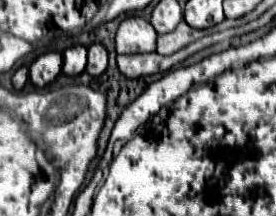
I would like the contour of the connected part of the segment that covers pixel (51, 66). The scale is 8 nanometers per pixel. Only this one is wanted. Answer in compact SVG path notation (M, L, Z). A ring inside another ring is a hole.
M46 52L40 54L32 64L30 64L30 80L34 86L42 88L48 82L52 82L62 70L62 54L60 52Z

